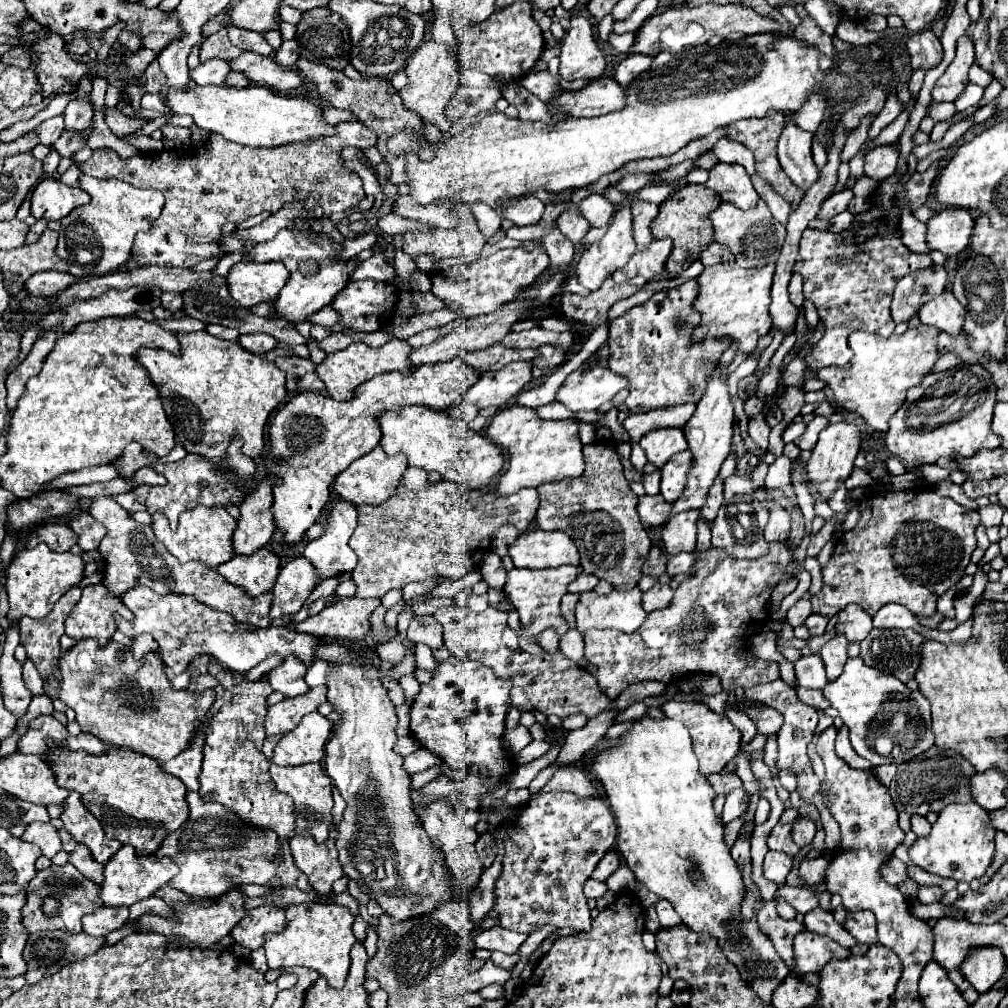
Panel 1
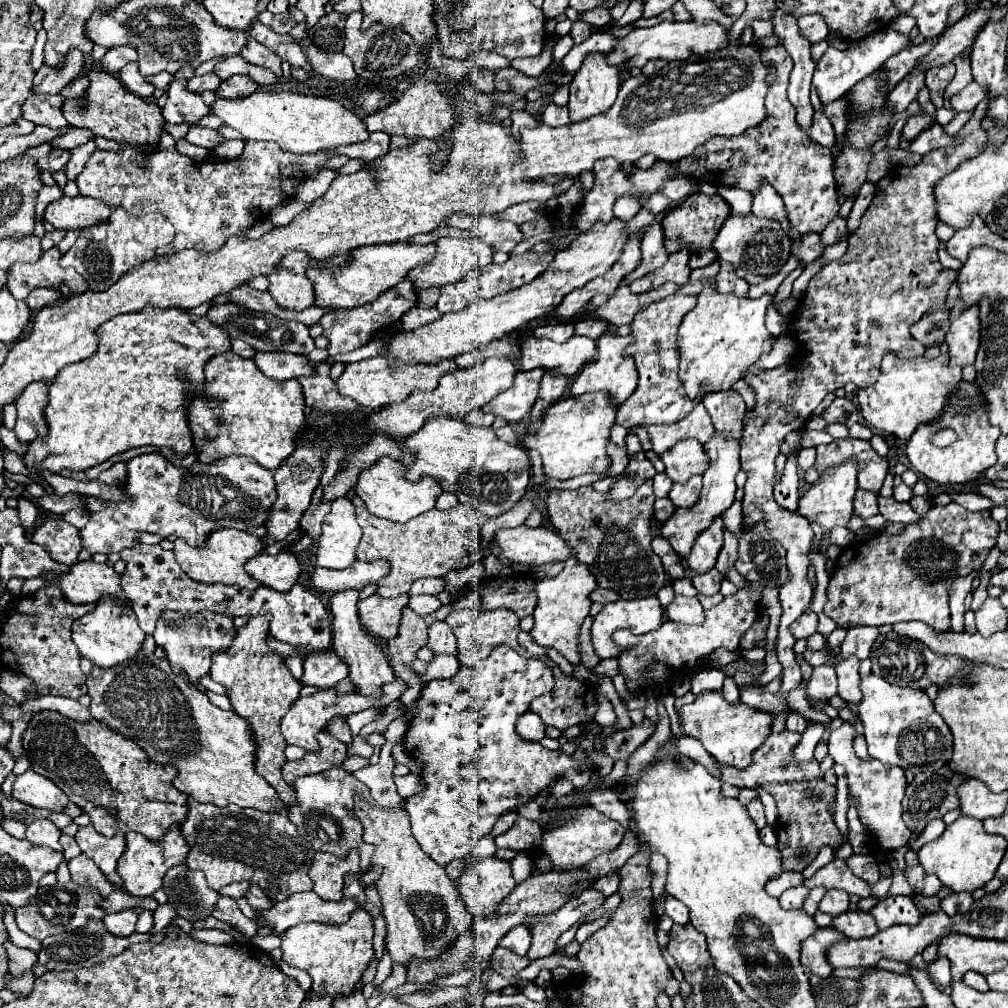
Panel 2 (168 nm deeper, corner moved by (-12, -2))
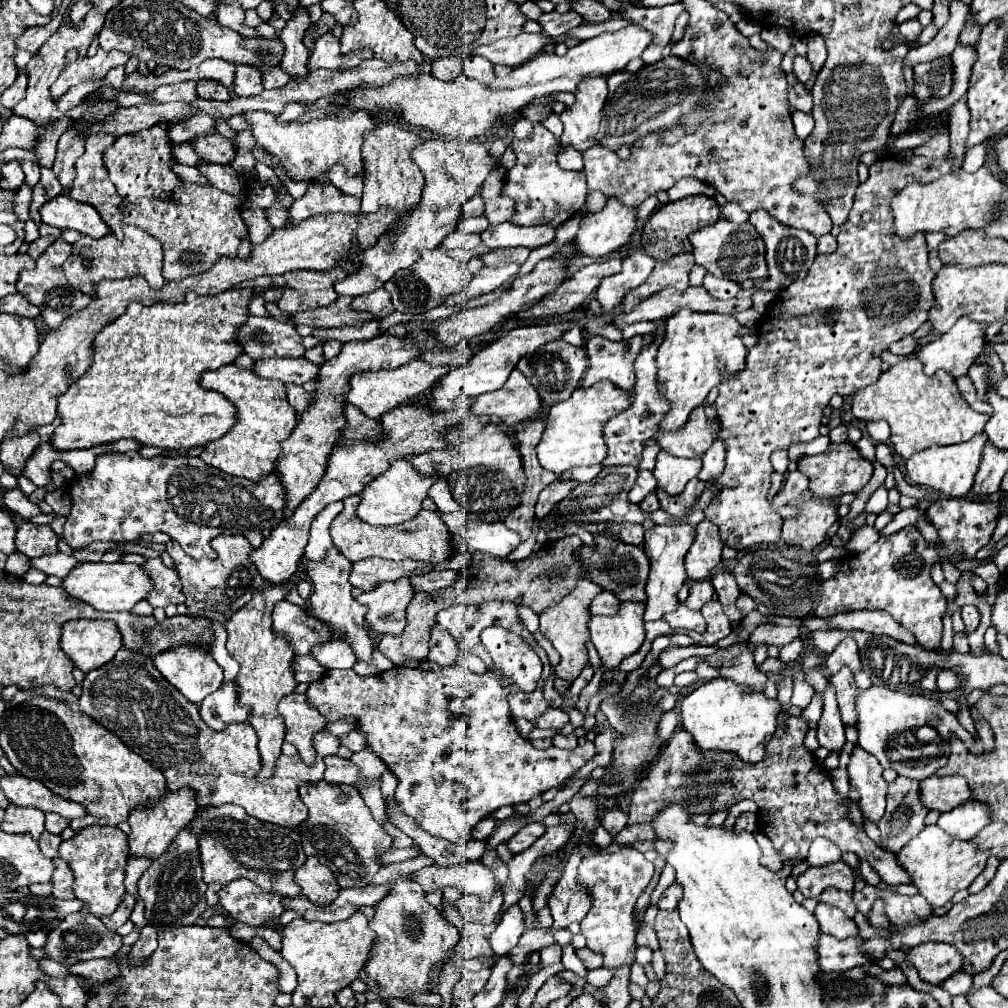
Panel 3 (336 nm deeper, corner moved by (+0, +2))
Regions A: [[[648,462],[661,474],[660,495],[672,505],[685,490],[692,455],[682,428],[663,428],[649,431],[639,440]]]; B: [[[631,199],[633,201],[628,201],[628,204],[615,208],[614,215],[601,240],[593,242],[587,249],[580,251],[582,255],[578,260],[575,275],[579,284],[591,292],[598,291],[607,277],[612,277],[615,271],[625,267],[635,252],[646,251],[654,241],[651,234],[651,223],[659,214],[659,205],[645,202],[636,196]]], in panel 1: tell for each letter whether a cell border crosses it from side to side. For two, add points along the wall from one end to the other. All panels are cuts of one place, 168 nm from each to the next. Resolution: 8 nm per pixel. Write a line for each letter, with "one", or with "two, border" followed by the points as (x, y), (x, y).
A: two, border (687, 450), (676, 453), (659, 469)
B: two, border (628, 204), (632, 215), (632, 236), (637, 251)

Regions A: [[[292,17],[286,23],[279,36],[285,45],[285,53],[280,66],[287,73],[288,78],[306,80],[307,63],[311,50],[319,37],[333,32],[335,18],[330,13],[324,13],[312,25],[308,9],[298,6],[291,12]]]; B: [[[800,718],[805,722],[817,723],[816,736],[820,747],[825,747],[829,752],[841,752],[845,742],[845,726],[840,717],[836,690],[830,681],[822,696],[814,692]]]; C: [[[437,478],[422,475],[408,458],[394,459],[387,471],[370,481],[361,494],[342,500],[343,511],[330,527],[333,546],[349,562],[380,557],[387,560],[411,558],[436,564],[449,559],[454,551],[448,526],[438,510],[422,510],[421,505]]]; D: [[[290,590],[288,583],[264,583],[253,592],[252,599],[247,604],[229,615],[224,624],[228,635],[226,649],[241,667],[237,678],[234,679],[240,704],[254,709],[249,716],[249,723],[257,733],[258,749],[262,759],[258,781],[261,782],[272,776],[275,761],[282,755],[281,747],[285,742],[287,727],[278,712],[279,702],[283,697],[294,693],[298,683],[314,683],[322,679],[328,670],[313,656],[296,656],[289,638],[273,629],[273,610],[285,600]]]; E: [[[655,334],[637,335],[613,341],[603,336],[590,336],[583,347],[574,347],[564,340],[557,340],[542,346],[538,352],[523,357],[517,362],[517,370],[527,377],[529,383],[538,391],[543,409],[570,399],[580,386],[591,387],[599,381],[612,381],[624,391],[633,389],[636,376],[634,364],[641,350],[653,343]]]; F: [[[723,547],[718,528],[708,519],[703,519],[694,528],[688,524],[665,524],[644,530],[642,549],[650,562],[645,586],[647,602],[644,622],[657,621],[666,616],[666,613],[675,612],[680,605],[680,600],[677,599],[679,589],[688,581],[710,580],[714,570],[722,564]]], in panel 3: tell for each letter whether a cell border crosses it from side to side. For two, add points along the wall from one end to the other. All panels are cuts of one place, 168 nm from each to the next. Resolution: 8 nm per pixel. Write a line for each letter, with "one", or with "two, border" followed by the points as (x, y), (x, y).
A: two, border (311, 25), (306, 29), (303, 36), (303, 44), (310, 51)
B: two, border (822, 696), (821, 713), (817, 722)
C: two, border (360, 494), (355, 513), (365, 522), (375, 526), (405, 522), (421, 509)
D: two, border (296, 656), (293, 659), (292, 673), (298, 682)
E: two, border (583, 346), (586, 352), (587, 364), (582, 374), (582, 385)
F: two, border (694, 528), (694, 538), (686, 550), (683, 559), (683, 567), (688, 580)

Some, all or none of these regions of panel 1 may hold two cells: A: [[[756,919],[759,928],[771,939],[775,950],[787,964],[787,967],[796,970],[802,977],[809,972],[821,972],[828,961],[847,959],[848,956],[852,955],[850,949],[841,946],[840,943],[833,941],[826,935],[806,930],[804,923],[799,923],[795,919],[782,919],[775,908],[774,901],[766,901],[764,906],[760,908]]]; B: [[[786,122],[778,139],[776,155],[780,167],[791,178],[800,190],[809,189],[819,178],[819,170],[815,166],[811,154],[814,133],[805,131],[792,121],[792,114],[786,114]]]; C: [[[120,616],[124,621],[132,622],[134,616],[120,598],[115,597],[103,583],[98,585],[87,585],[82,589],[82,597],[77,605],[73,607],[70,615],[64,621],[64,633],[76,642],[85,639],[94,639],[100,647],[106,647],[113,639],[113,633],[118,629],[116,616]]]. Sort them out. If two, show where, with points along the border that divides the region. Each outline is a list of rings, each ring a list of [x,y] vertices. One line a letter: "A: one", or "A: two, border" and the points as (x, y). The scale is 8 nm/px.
A: two, border (806, 930), (801, 931), (793, 939), (792, 949), (795, 962), (792, 966), (793, 968)
B: one
C: one

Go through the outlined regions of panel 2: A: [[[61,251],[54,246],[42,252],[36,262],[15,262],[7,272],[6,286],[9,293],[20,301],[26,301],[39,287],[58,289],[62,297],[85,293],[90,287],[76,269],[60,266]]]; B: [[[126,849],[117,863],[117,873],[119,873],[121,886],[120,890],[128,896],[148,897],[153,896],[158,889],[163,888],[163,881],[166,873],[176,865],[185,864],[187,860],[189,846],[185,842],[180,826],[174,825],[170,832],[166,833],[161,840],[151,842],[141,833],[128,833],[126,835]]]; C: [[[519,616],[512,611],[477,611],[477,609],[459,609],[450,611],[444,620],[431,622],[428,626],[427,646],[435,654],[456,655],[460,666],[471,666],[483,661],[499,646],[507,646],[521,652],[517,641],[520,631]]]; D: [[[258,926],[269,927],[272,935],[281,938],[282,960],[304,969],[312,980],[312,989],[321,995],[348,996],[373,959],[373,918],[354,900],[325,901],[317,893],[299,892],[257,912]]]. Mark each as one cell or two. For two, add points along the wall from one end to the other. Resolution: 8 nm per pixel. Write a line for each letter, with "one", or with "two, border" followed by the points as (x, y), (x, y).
A: one
B: one
C: two, border (443, 620), (454, 635), (456, 654)
D: two, border (358, 908), (355, 908), (343, 922), (302, 922), (291, 926), (281, 937)

